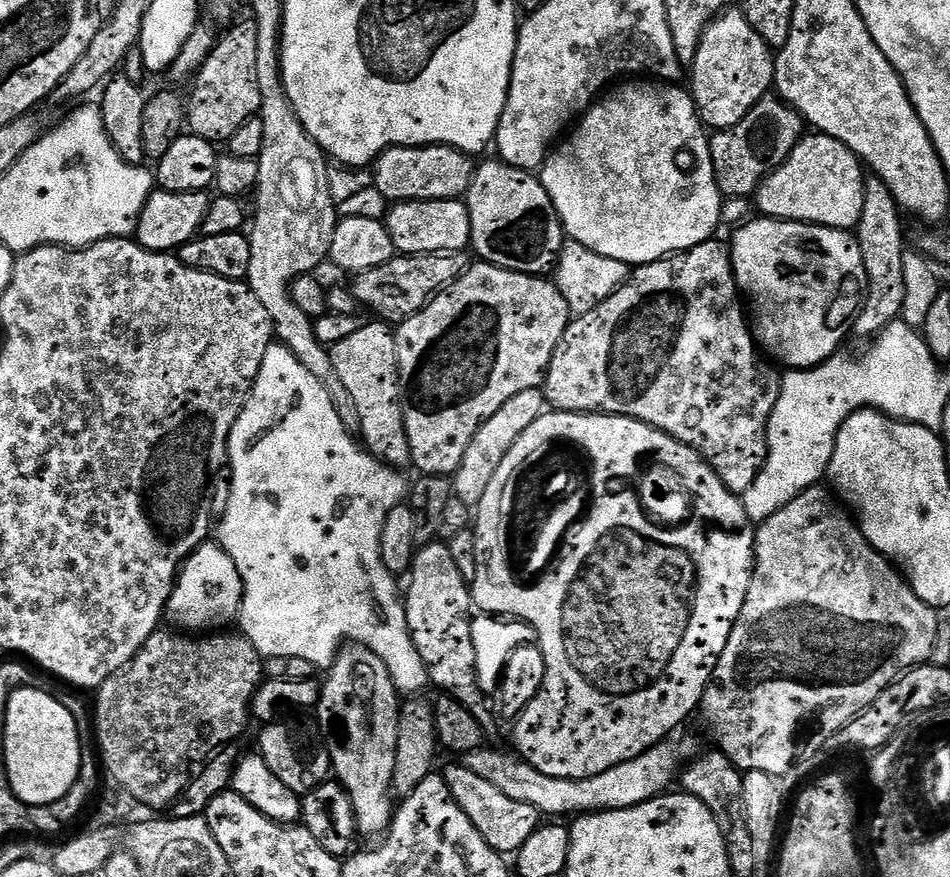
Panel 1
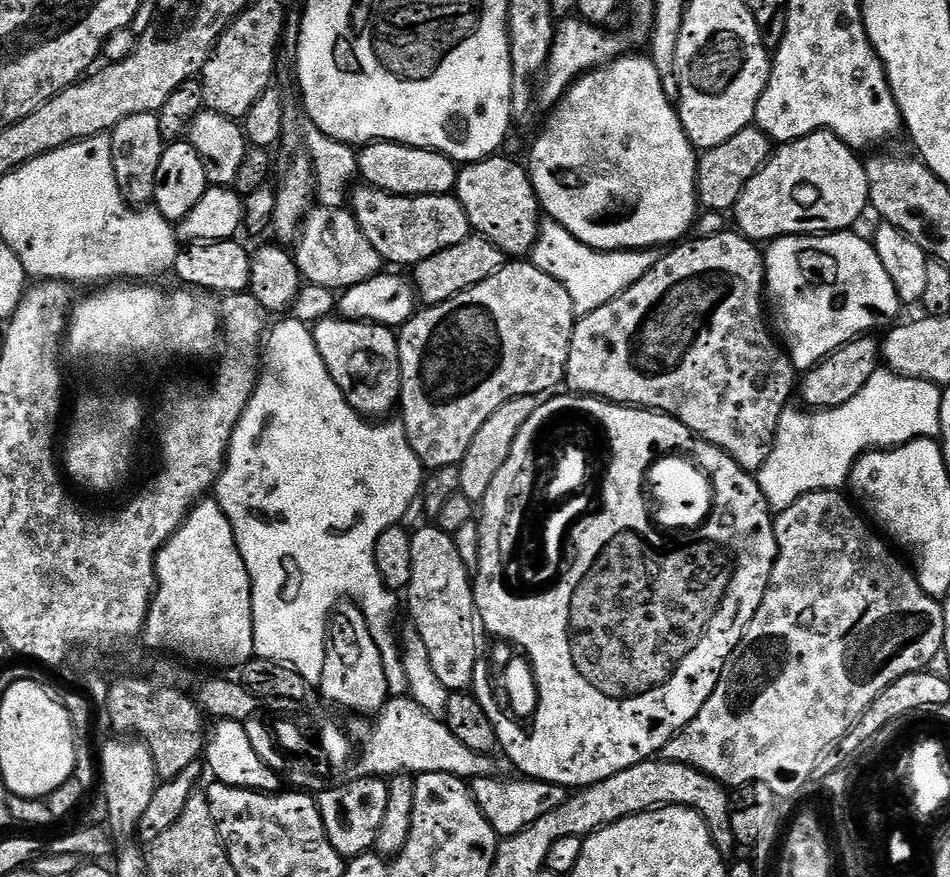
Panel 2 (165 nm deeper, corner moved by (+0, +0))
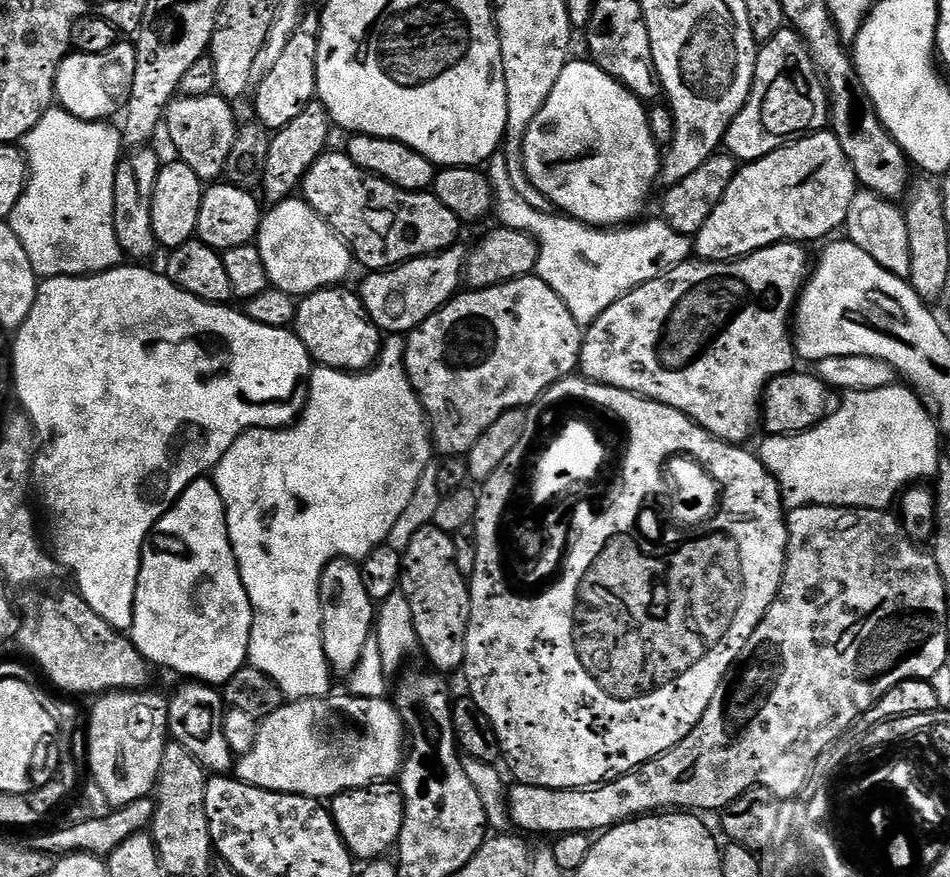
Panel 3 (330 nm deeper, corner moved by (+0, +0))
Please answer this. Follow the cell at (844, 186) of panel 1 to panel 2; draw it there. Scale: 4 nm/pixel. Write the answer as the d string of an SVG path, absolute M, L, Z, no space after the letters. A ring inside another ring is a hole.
M821 130L812 132L808 136L804 136L800 140L791 140L789 144L780 144L768 157L768 161L762 166L762 170L758 170L758 174L754 174L754 178L750 178L750 182L746 182L746 186L742 190L742 194L738 198L734 209L734 217L736 216L735 227L741 236L753 242L771 242L777 240L780 236L811 236L813 234L827 234L829 232L847 232L860 220L860 215L865 211L869 211L868 202L868 179L866 178L866 170L864 169L864 160L861 159L853 149L842 143L833 132Z

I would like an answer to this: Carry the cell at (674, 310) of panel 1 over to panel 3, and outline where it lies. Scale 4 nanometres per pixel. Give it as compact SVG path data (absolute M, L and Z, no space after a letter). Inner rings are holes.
M785 242L771 244L768 248L759 248L749 256L741 256L739 260L702 260L689 258L683 264L675 264L658 278L630 290L614 306L602 310L602 314L593 324L587 325L580 342L580 362L578 372L585 380L593 380L595 384L605 384L621 388L627 392L635 392L647 400L656 400L659 404L670 406L682 414L686 414L699 428L705 430L719 440L737 446L745 443L744 439L758 428L760 420L760 401L764 397L764 387L776 376L785 376L787 372L797 367L798 357L794 347L793 337L790 335L790 321L794 316L796 302L810 275L810 260L803 243Z

